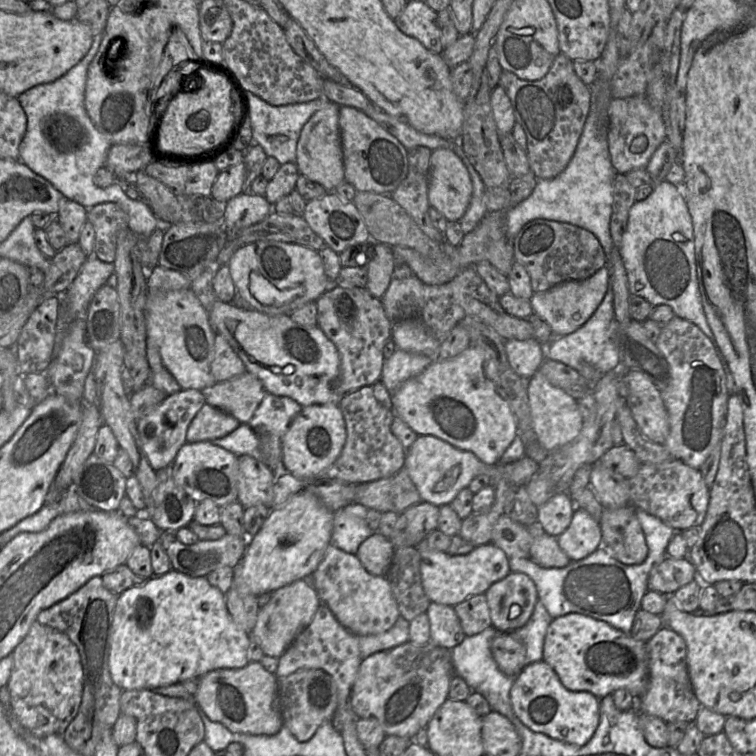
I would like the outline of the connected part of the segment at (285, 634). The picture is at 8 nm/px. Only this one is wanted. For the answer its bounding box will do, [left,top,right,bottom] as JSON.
[251,580,321,658]

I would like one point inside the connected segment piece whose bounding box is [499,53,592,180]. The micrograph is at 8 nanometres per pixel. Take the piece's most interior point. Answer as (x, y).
(553, 110)

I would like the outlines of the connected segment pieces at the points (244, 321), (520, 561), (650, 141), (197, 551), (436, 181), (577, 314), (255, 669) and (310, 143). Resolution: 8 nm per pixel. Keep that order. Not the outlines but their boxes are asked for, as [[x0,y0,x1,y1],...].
[[208,300,343,407],[509,509,675,666],[607,94,667,174],[158,531,248,577],[429,149,473,221],[530,267,609,337],[195,661,283,735],[295,101,345,192]]

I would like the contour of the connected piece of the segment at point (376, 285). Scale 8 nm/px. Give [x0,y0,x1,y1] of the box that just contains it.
[366,243,396,300]

